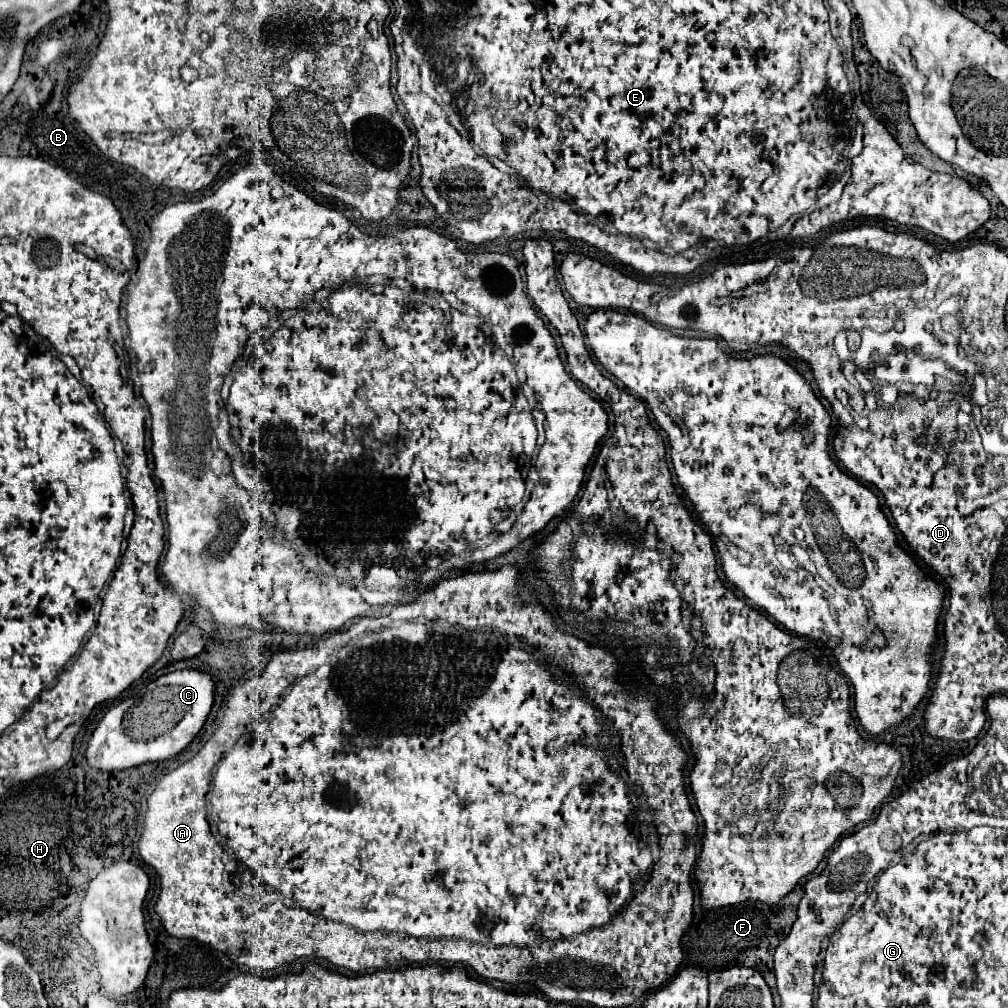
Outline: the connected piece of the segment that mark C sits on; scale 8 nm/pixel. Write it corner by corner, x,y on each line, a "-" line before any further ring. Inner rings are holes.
193,669
167,673
143,687
137,697
120,701
103,715
87,743
85,763
91,769
113,773
143,763
157,763
169,759
193,741
193,737
203,727
211,705
213,681
207,673

